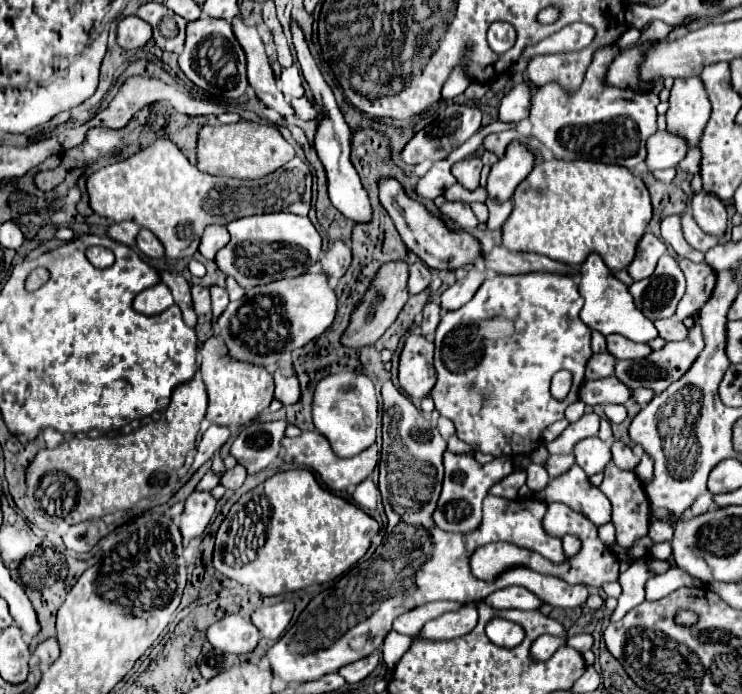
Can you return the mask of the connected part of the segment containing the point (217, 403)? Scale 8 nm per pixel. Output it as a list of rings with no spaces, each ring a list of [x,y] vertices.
[[[212,336],[204,342],[202,350],[202,380],[208,390],[208,412],[206,418],[212,424],[220,426],[242,426],[250,420],[254,420],[262,410],[268,408],[268,404],[274,398],[274,380],[272,374],[264,366],[238,362],[228,354],[228,346],[222,338]]]

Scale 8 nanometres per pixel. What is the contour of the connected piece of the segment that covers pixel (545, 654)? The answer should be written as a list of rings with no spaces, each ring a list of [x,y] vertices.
[[[544,634],[540,636],[534,644],[532,644],[532,656],[536,660],[546,660],[550,658],[560,646],[564,646],[564,638],[558,638],[558,636],[550,636],[550,634]]]

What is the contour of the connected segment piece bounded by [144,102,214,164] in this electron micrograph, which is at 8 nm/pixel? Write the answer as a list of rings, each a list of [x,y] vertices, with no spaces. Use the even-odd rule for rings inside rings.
[[[158,102],[156,106],[148,106],[144,110],[148,110],[148,114],[154,116],[154,120],[158,120],[158,132],[154,132],[154,134],[176,142],[178,148],[186,154],[186,158],[192,164],[196,164],[198,130],[204,124],[210,124],[210,118],[214,118],[214,116],[184,116],[184,114],[178,114],[166,102]]]

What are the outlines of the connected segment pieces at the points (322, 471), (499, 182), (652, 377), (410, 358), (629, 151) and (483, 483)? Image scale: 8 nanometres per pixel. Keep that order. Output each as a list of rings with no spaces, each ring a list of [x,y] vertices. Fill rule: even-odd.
[[[304,432],[302,436],[298,436],[298,438],[288,438],[286,442],[284,442],[284,462],[286,464],[292,464],[292,466],[308,466],[308,468],[312,468],[320,478],[322,478],[322,482],[328,486],[328,488],[332,488],[332,490],[342,490],[342,488],[346,488],[346,486],[350,486],[350,484],[360,484],[362,480],[366,480],[370,474],[372,474],[372,470],[374,470],[374,466],[378,464],[378,460],[380,460],[380,450],[378,450],[378,446],[376,444],[372,444],[370,448],[366,448],[364,452],[360,452],[358,456],[354,456],[354,458],[338,458],[334,452],[332,452],[332,448],[330,448],[330,444],[328,444],[328,440],[324,440],[324,436],[322,434],[318,434],[318,432]]]
[[[512,142],[504,156],[490,170],[486,184],[488,196],[498,198],[500,202],[508,200],[514,194],[516,186],[532,172],[536,162],[536,154],[532,154],[530,146]]]
[[[694,324],[688,330],[688,338],[680,340],[680,342],[666,342],[660,350],[654,350],[650,356],[640,358],[640,360],[618,360],[616,368],[614,368],[614,376],[626,384],[630,390],[636,388],[652,388],[656,394],[662,394],[672,382],[676,382],[696,360],[698,352],[704,348],[704,339],[702,328],[698,324]]]
[[[410,334],[400,354],[400,386],[410,398],[424,398],[436,384],[432,368],[434,344],[422,334]]]
[[[616,44],[598,48],[576,92],[568,92],[560,84],[544,84],[534,94],[530,110],[532,136],[556,158],[604,162],[626,168],[634,168],[646,160],[646,140],[658,130],[656,106],[660,100],[654,92],[618,90],[604,84],[606,68],[618,52]]]
[[[452,452],[444,454],[444,468],[446,468],[446,476],[444,476],[438,508],[434,512],[434,522],[448,532],[470,532],[478,528],[482,520],[482,500],[488,496],[490,486],[494,486],[498,480],[502,480],[506,474],[514,470],[510,456],[494,458],[490,464],[482,466],[474,460],[474,456],[452,454]]]

